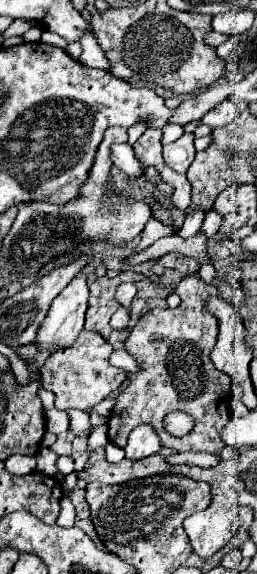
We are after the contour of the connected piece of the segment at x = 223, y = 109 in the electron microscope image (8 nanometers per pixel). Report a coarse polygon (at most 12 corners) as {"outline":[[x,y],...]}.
{"outline":[[225,103],[213,107],[201,123],[211,129],[229,125],[235,105]]}

